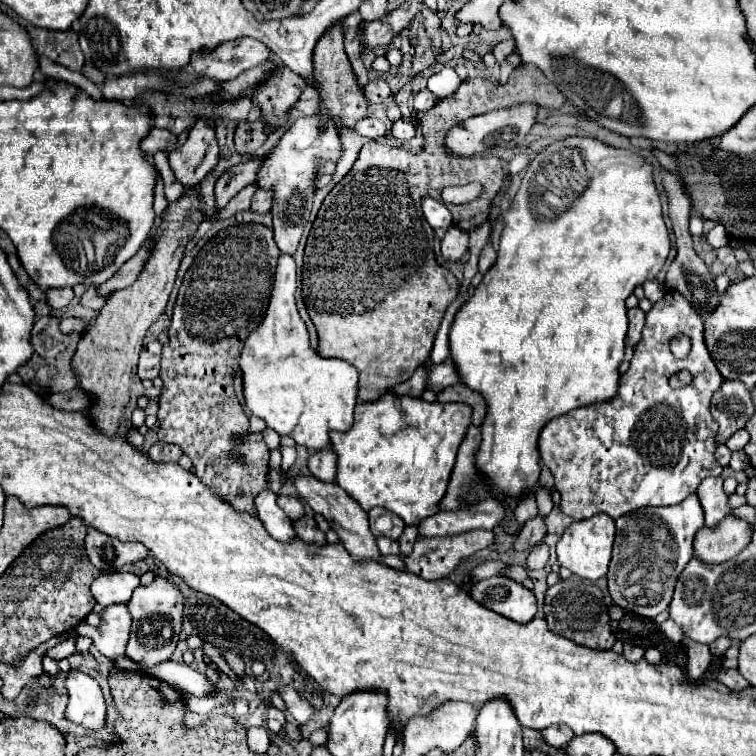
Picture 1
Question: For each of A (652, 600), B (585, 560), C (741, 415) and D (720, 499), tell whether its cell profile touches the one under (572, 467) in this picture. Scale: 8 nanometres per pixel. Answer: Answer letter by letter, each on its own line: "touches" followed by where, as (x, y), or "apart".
A: touches (654, 506)
B: touches (595, 515)
C: touches (711, 397)
D: touches (704, 478)

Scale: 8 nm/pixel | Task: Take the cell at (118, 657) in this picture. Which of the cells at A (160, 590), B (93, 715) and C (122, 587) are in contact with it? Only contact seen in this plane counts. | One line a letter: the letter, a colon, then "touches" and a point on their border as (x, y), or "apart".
A: touches (129, 635)
B: apart
C: touches (113, 604)

